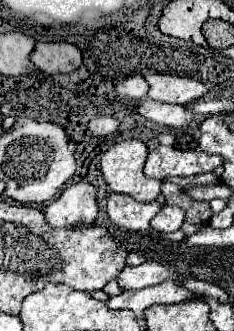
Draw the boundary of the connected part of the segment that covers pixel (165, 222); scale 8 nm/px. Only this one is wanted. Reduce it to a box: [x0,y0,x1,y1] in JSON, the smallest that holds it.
[152,205,184,231]

